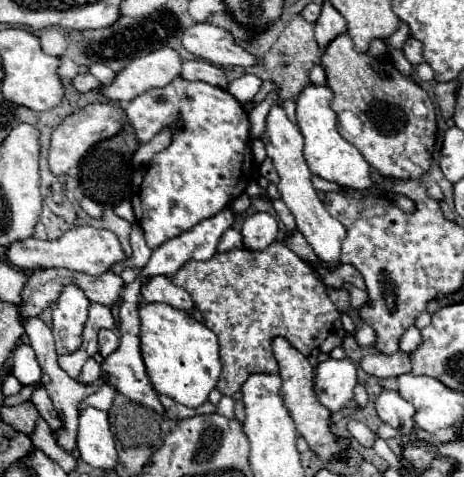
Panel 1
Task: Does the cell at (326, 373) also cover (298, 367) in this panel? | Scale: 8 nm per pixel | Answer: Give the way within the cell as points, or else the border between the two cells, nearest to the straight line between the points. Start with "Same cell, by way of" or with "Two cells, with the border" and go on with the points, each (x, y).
Two cells, with the border (316, 368), (314, 386), (318, 400), (323, 405), (326, 405), (327, 409), (330, 409), (333, 413)

